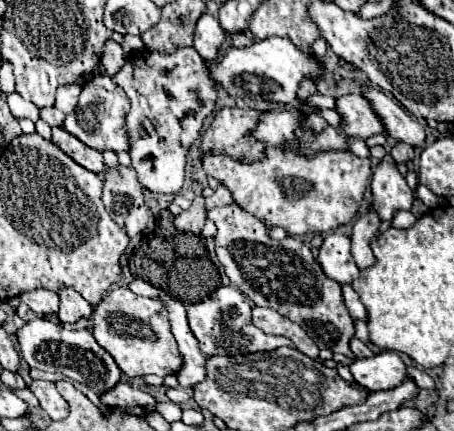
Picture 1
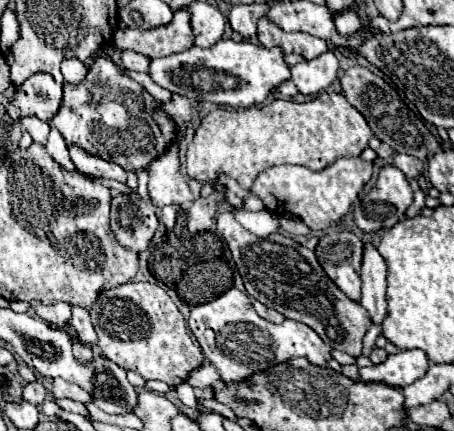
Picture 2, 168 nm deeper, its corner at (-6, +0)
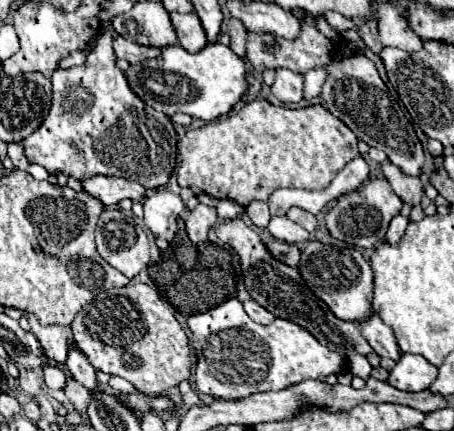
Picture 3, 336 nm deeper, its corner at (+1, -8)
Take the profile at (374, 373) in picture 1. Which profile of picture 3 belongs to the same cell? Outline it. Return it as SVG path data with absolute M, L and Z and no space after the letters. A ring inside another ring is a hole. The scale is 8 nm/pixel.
M403 354L397 366L389 372L389 384L397 390L421 392L427 390L429 384L437 378L437 366L429 364L423 356Z

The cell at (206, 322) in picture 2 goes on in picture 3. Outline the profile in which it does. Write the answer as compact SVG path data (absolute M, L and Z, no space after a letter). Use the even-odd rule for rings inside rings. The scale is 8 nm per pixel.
M237 296L209 312L189 316L187 324L191 330L191 346L197 356L195 386L199 392L213 398L241 400L255 392L283 390L307 378L325 382L329 374L339 376L347 370L345 356L319 344L319 340L299 324L283 318L275 318L269 326L253 322Z

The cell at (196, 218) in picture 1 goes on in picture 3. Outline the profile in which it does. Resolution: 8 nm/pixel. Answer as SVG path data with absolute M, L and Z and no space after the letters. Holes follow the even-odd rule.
M197 204L197 208L191 210L191 214L187 218L187 234L189 234L189 240L193 244L205 242L207 240L207 232L215 226L217 220L219 218L217 218L215 208L205 206L205 204Z

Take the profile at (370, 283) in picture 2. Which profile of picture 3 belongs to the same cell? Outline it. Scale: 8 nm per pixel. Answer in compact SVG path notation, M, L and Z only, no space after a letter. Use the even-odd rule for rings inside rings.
M373 314L369 320L361 322L359 326L361 326L361 332L363 332L365 340L371 344L371 348L381 358L385 356L385 358L391 358L395 362L401 358L401 352L397 348L397 340L393 336L393 330L387 324L383 324L383 320L377 314Z

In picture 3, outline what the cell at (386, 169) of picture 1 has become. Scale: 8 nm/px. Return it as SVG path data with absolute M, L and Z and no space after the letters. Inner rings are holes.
M375 178L375 180L369 180L367 186L361 186L353 192L347 192L345 196L341 196L337 200L337 206L333 206L331 210L325 212L325 226L333 238L343 240L349 246L373 248L383 240L391 218L399 214L401 206L403 206L403 202L391 190L389 182L385 178Z

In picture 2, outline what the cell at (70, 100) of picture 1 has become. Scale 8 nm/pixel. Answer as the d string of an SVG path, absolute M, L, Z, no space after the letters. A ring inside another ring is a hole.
M64 60L62 62L62 76L68 84L80 84L80 80L84 80L86 74L88 74L88 68L84 62L80 62L80 60Z

